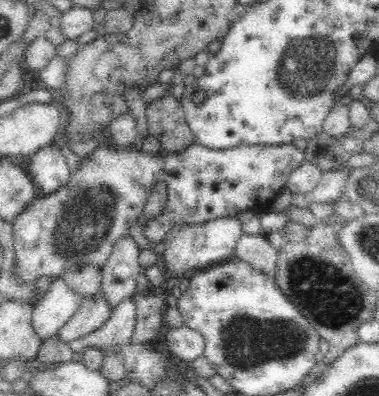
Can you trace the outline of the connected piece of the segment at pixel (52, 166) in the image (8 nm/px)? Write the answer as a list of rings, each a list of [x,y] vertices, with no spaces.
[[[49,144],[29,156],[29,177],[44,194],[57,191],[71,175],[66,152]]]

